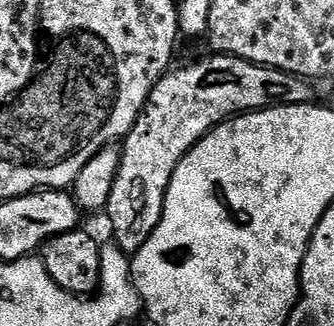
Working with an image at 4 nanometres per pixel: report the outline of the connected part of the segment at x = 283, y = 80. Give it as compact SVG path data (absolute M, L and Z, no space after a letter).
M215 52L210 56L212 58L203 58L200 62L189 63L188 66L176 65L168 69L152 88L133 128L126 138L122 139L119 167L113 180L113 192L109 192L105 217L111 221L111 230L115 233L114 245L118 246L124 255L135 255L145 240L149 240L163 215L165 196L177 164L210 130L237 114L247 114L251 110L267 110L271 106L305 106L314 99L311 97L315 94L316 83L310 78L302 78L272 66L262 66L244 58L235 58L231 54Z

